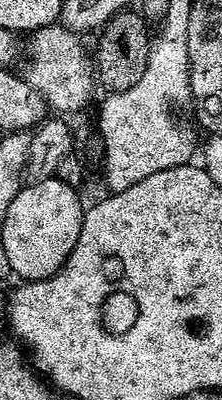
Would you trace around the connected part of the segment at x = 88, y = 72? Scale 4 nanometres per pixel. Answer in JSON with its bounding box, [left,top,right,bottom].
[23,23,97,115]

